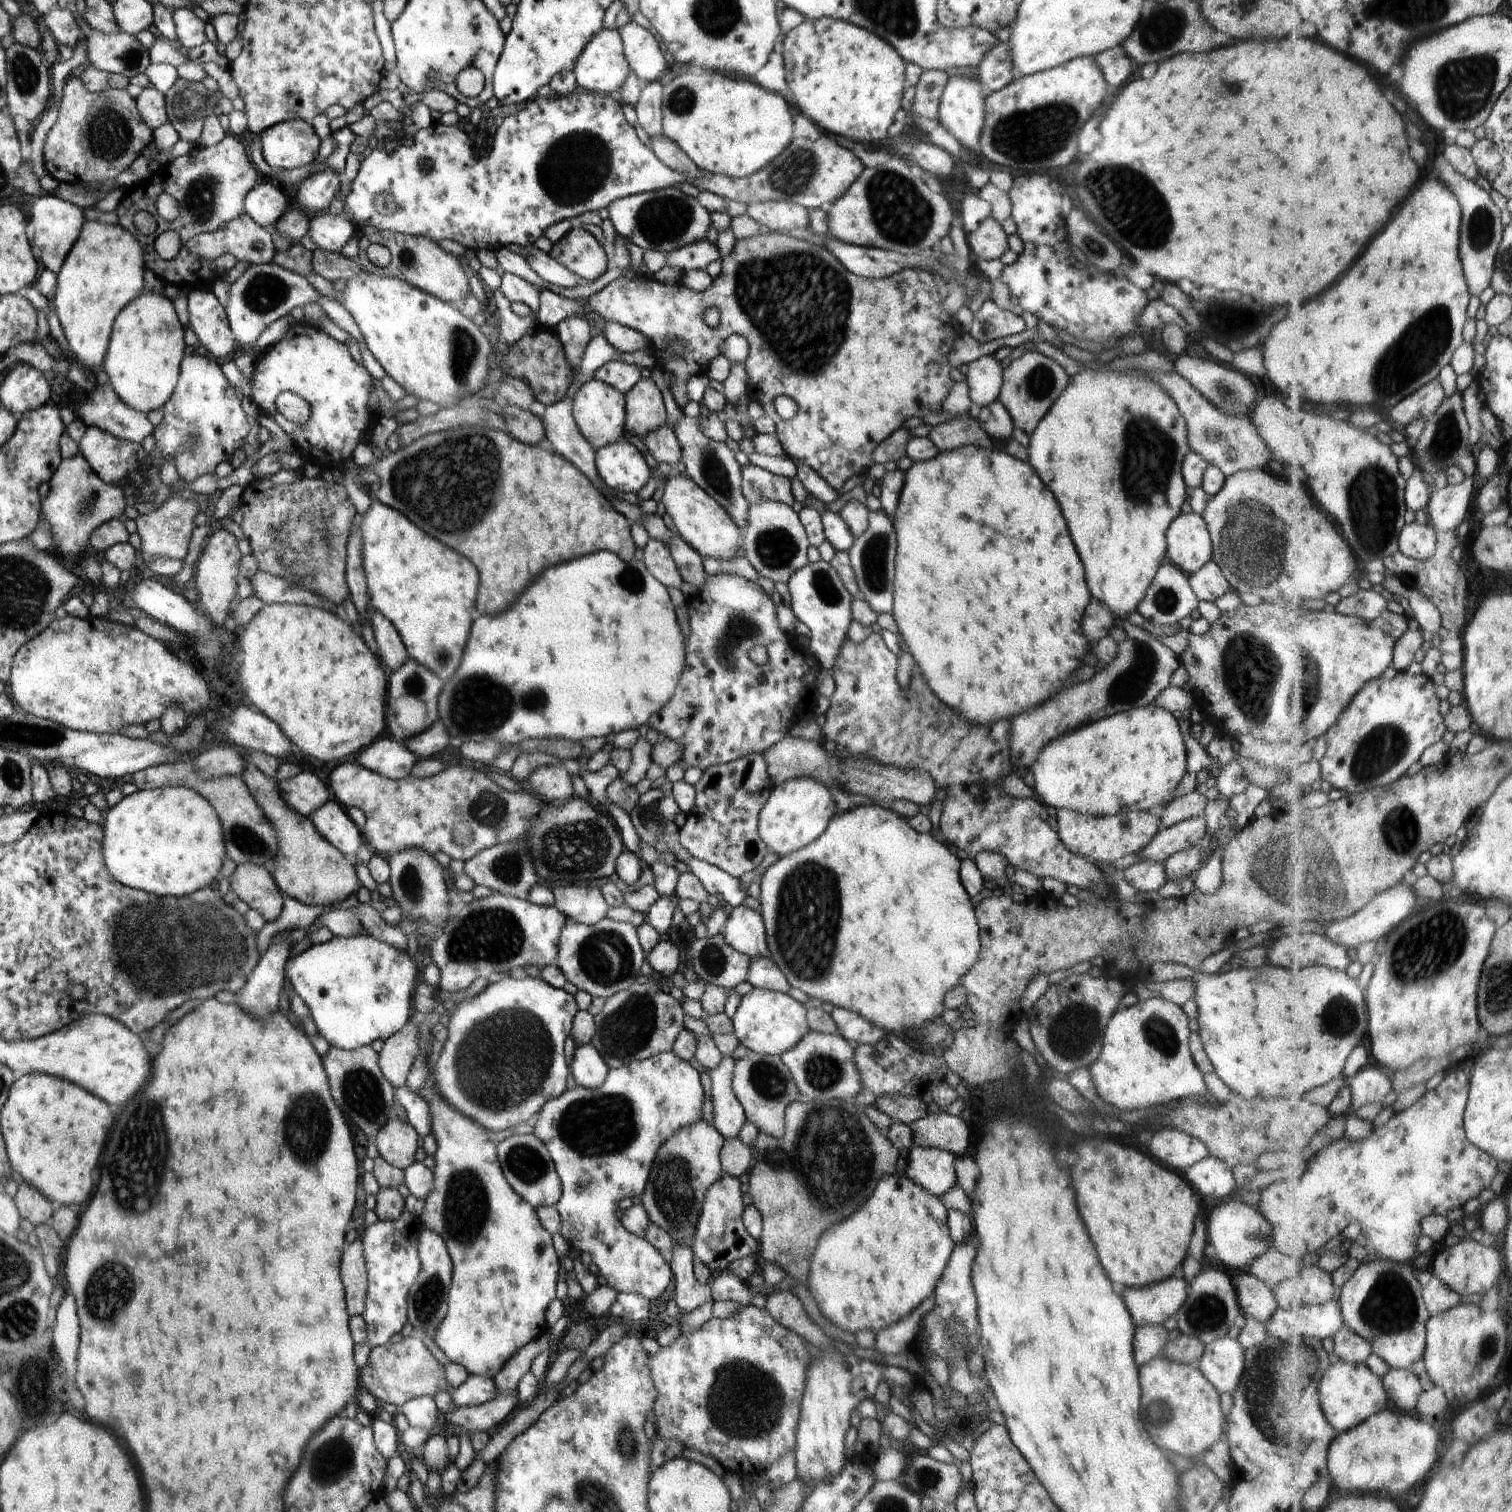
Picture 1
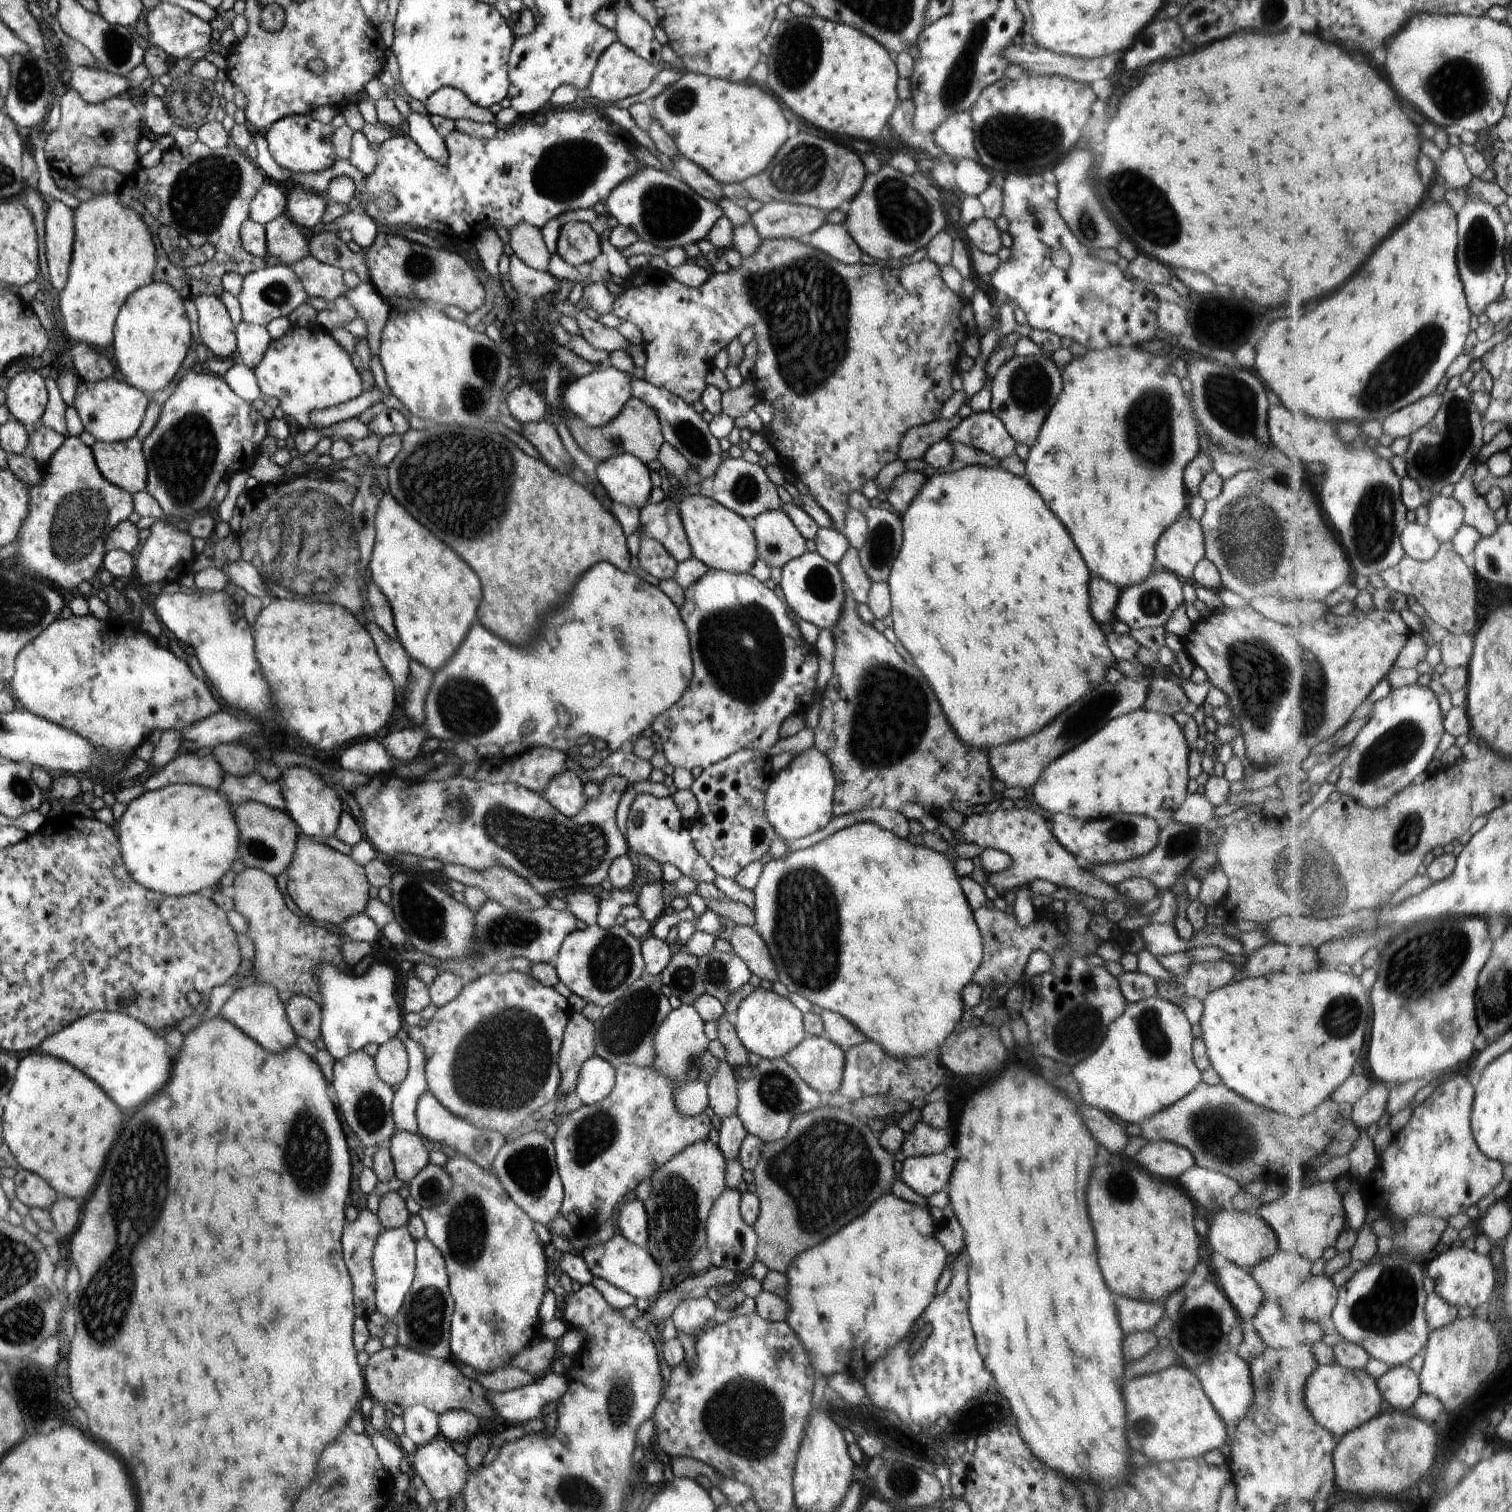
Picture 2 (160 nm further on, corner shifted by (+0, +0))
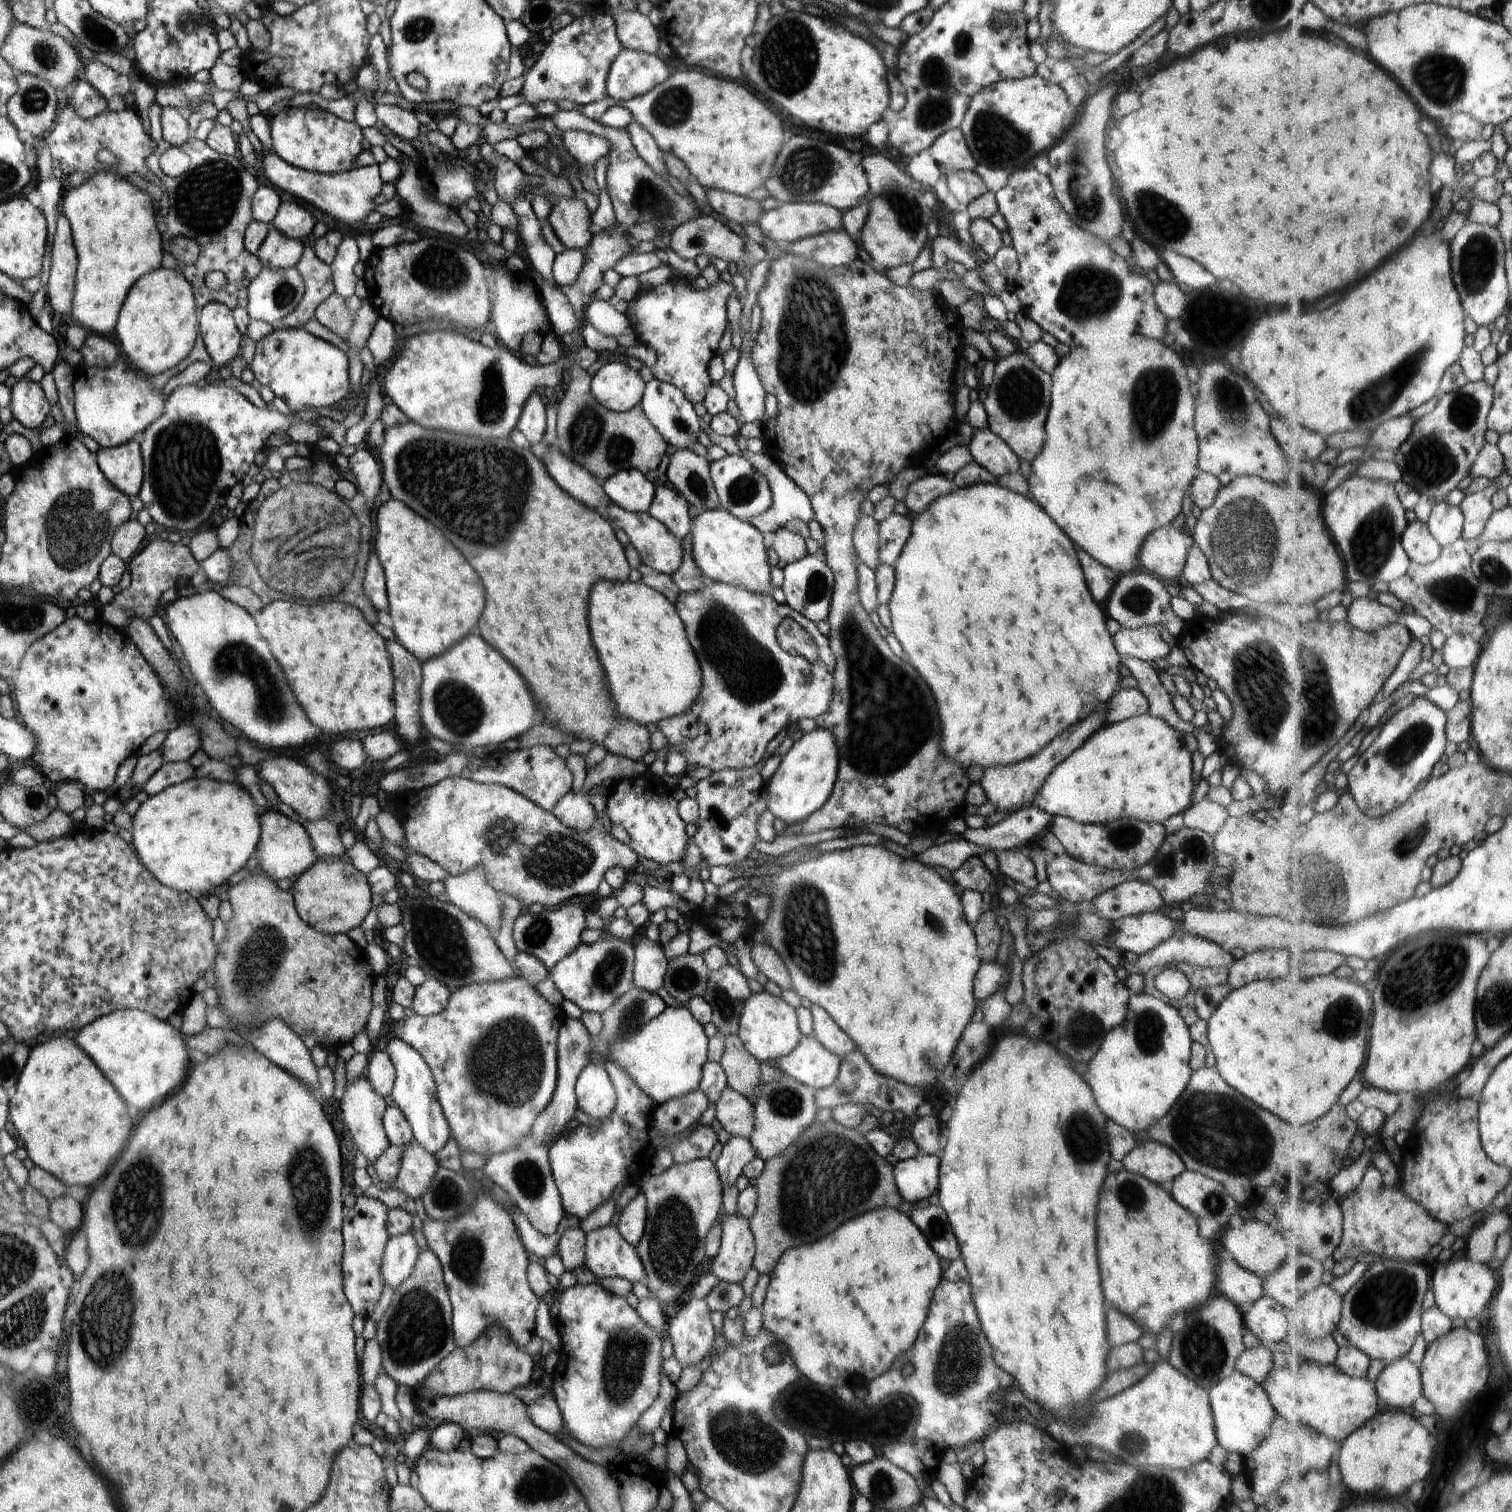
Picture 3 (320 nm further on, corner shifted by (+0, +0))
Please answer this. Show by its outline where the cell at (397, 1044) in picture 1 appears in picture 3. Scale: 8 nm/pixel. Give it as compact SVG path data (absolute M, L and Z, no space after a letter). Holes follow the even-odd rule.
M379 1046L369 1054L368 1080L381 1097L390 1096L396 1078L396 1069L389 1056Z

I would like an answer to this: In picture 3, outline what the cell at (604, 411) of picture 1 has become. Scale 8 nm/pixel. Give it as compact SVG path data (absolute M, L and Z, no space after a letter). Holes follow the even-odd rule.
M606 363L591 380L590 396L610 410L629 411L640 404L646 383L628 363Z

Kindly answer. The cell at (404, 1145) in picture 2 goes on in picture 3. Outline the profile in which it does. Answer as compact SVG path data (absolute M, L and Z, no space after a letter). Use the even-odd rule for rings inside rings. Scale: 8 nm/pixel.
M414 1141L404 1147L401 1169L395 1180L396 1189L412 1200L418 1200L426 1192L440 1167L433 1154Z

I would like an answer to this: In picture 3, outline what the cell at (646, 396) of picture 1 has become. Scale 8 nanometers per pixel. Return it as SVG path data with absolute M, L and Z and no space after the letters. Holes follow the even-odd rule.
M570 365L569 373L571 377L569 387L566 388L565 396L557 406L556 432L558 449L564 453L564 456L582 465L600 482L621 470L635 468L644 476L648 474L648 472L657 470L658 466L660 466L660 462L662 462L662 456L664 456L664 453L669 449L669 446L663 439L663 436L648 420L642 407L638 405L632 408L632 410L624 412L616 412L603 407L598 401L595 401L594 397L590 396L593 376L578 365Z

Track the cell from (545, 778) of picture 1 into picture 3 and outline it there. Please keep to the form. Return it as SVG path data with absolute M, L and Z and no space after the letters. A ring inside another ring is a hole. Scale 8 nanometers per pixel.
M570 790L559 799L551 813L568 828L585 833L594 828L598 821L589 800L590 798L583 796L581 792L574 794Z

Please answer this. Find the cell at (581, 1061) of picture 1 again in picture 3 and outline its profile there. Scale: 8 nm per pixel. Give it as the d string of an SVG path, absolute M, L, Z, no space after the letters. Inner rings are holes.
M586 1065L578 1075L575 1093L577 1108L592 1118L606 1119L614 1112L617 1094L603 1065Z

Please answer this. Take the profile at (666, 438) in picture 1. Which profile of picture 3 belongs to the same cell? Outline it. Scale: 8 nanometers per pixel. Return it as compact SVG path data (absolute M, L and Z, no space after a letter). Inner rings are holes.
M675 448L665 471L666 484L676 489L686 499L688 504L692 504L696 508L699 514L719 508L719 498L711 479L709 466L710 462L703 456L694 454L688 449Z

